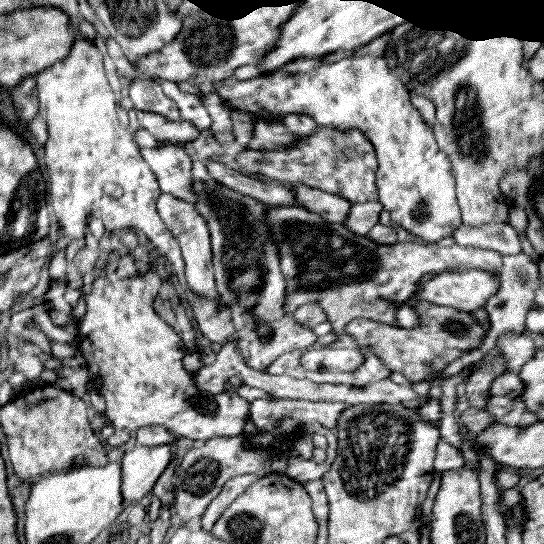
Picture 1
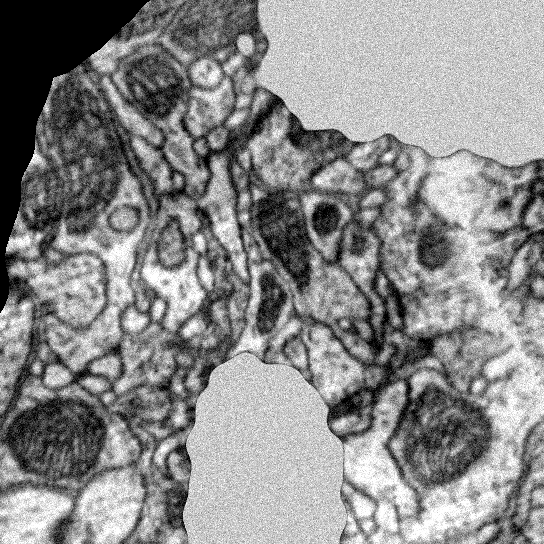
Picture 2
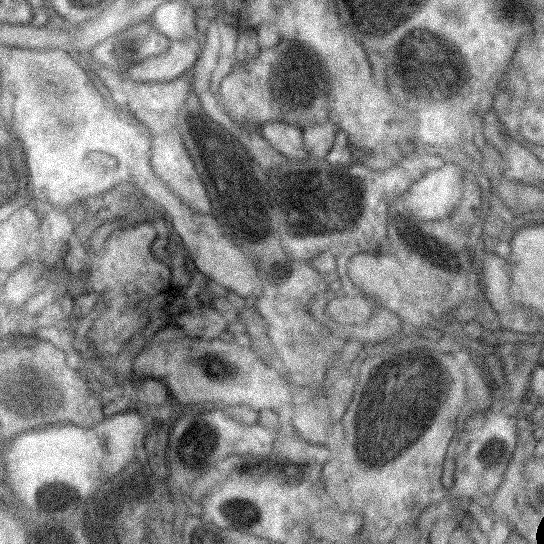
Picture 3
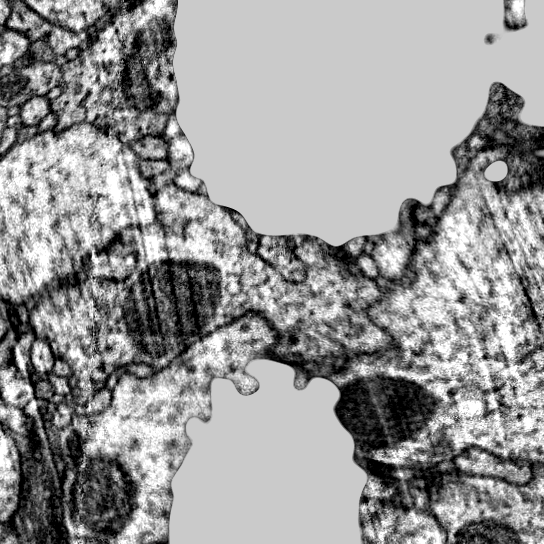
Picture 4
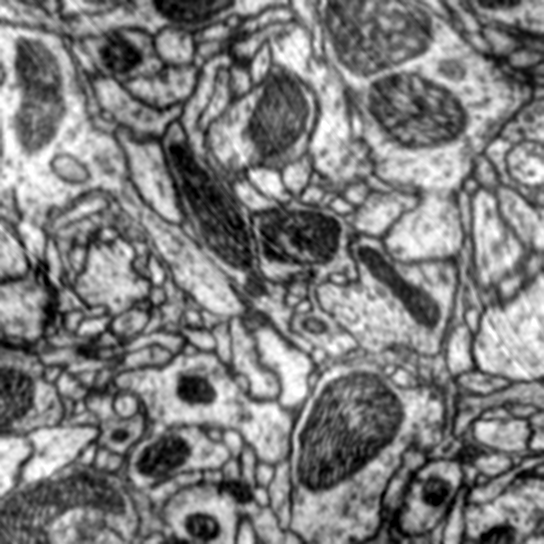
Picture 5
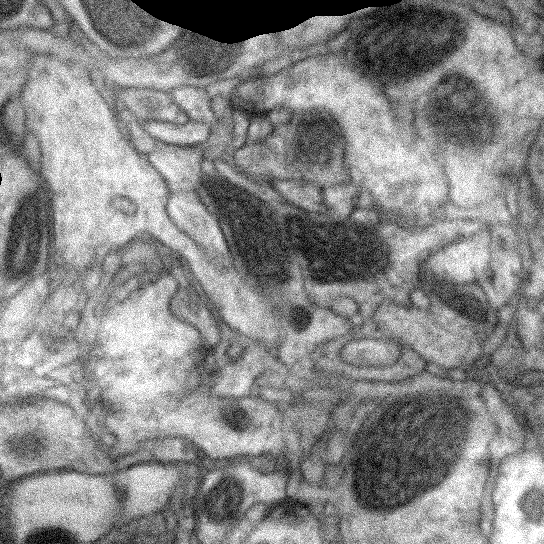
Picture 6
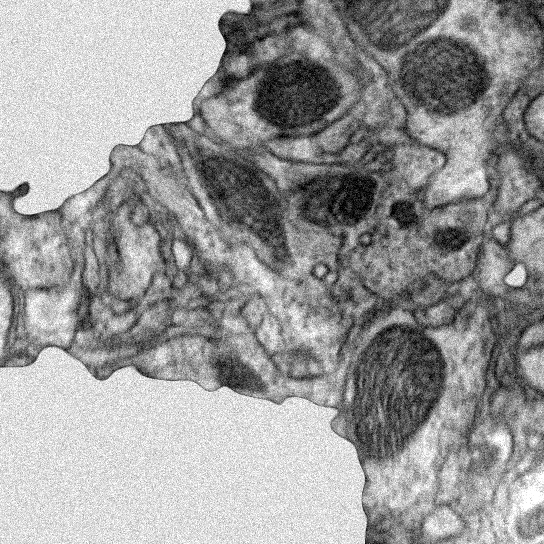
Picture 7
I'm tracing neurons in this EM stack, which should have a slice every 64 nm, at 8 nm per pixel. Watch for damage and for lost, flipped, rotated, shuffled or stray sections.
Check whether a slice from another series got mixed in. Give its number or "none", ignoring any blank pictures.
4

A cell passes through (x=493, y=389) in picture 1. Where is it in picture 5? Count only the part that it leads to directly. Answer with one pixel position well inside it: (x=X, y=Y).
(x=477, y=382)

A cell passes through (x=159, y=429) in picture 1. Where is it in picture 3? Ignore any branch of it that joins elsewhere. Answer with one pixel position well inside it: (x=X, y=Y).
(x=150, y=391)

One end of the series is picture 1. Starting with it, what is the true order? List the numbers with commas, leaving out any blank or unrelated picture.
1, 6, 3, 5, 7, 2

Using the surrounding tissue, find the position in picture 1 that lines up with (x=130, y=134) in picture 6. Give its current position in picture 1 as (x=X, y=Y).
(x=129, y=124)

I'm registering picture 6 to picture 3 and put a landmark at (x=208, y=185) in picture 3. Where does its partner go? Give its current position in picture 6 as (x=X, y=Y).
(x=223, y=226)

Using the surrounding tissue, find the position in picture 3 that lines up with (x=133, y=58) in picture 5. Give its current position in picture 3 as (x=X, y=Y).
(x=138, y=43)

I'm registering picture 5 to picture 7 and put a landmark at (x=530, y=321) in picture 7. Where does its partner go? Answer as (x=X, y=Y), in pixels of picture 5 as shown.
(x=491, y=406)

